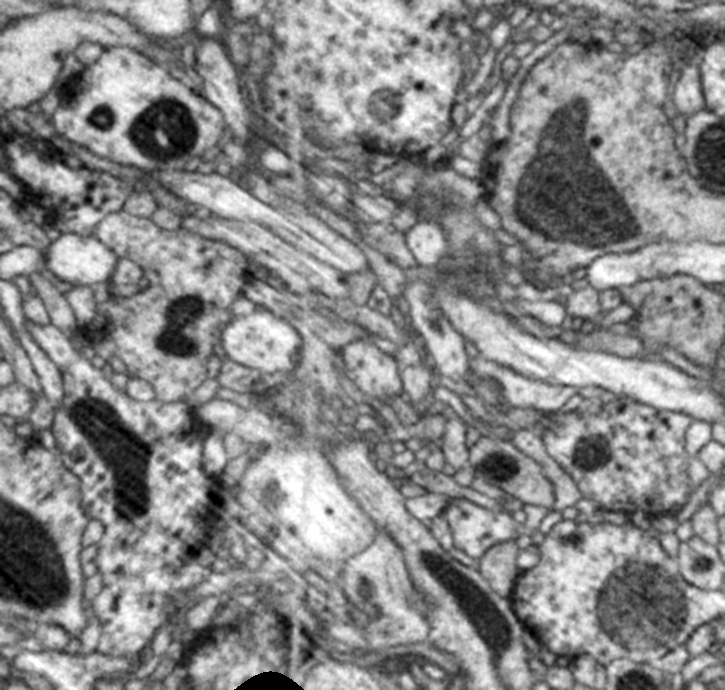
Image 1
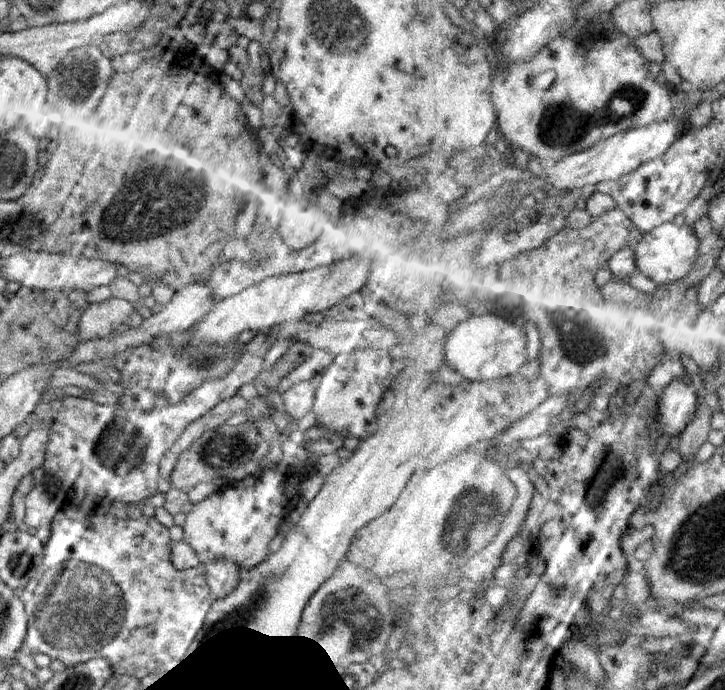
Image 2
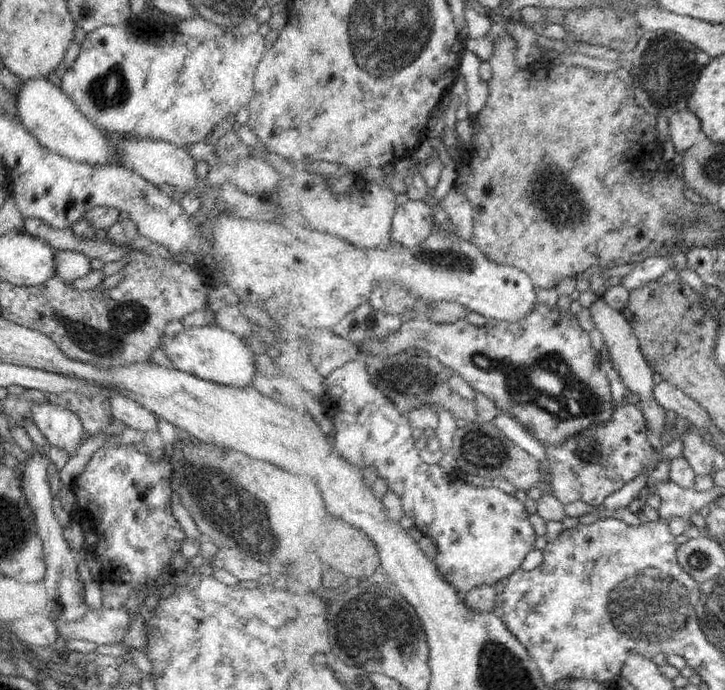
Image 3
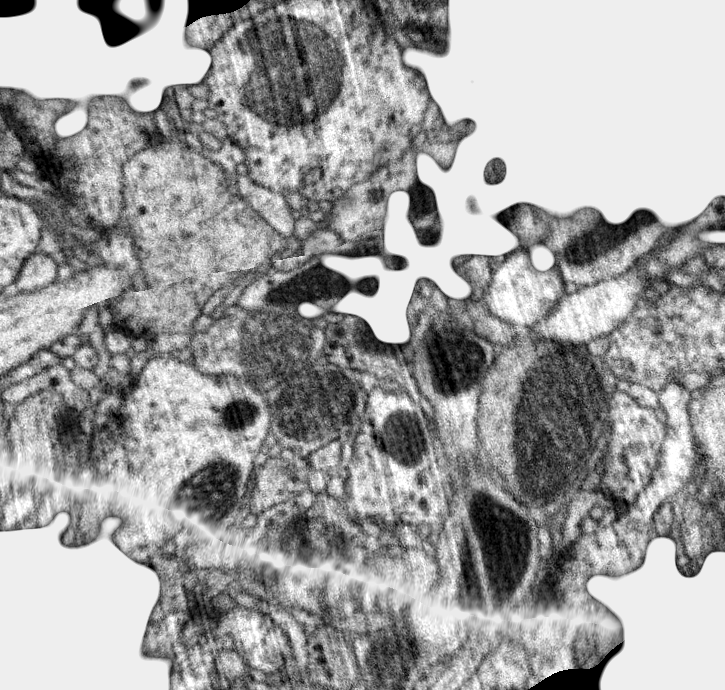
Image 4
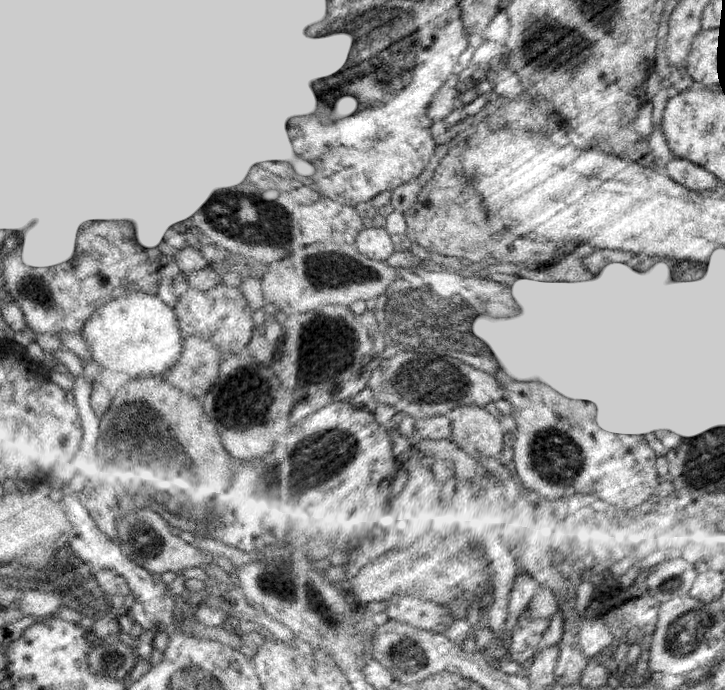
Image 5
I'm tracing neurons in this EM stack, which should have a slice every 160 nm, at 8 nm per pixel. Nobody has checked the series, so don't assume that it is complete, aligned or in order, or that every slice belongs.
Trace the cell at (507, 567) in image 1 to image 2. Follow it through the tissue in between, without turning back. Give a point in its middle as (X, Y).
(221, 576)

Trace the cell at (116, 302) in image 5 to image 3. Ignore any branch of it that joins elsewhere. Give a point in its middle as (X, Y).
(213, 355)

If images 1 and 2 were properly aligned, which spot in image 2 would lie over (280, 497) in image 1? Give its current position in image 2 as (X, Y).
(449, 513)

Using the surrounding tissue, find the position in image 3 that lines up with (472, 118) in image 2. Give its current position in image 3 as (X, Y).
(268, 114)

